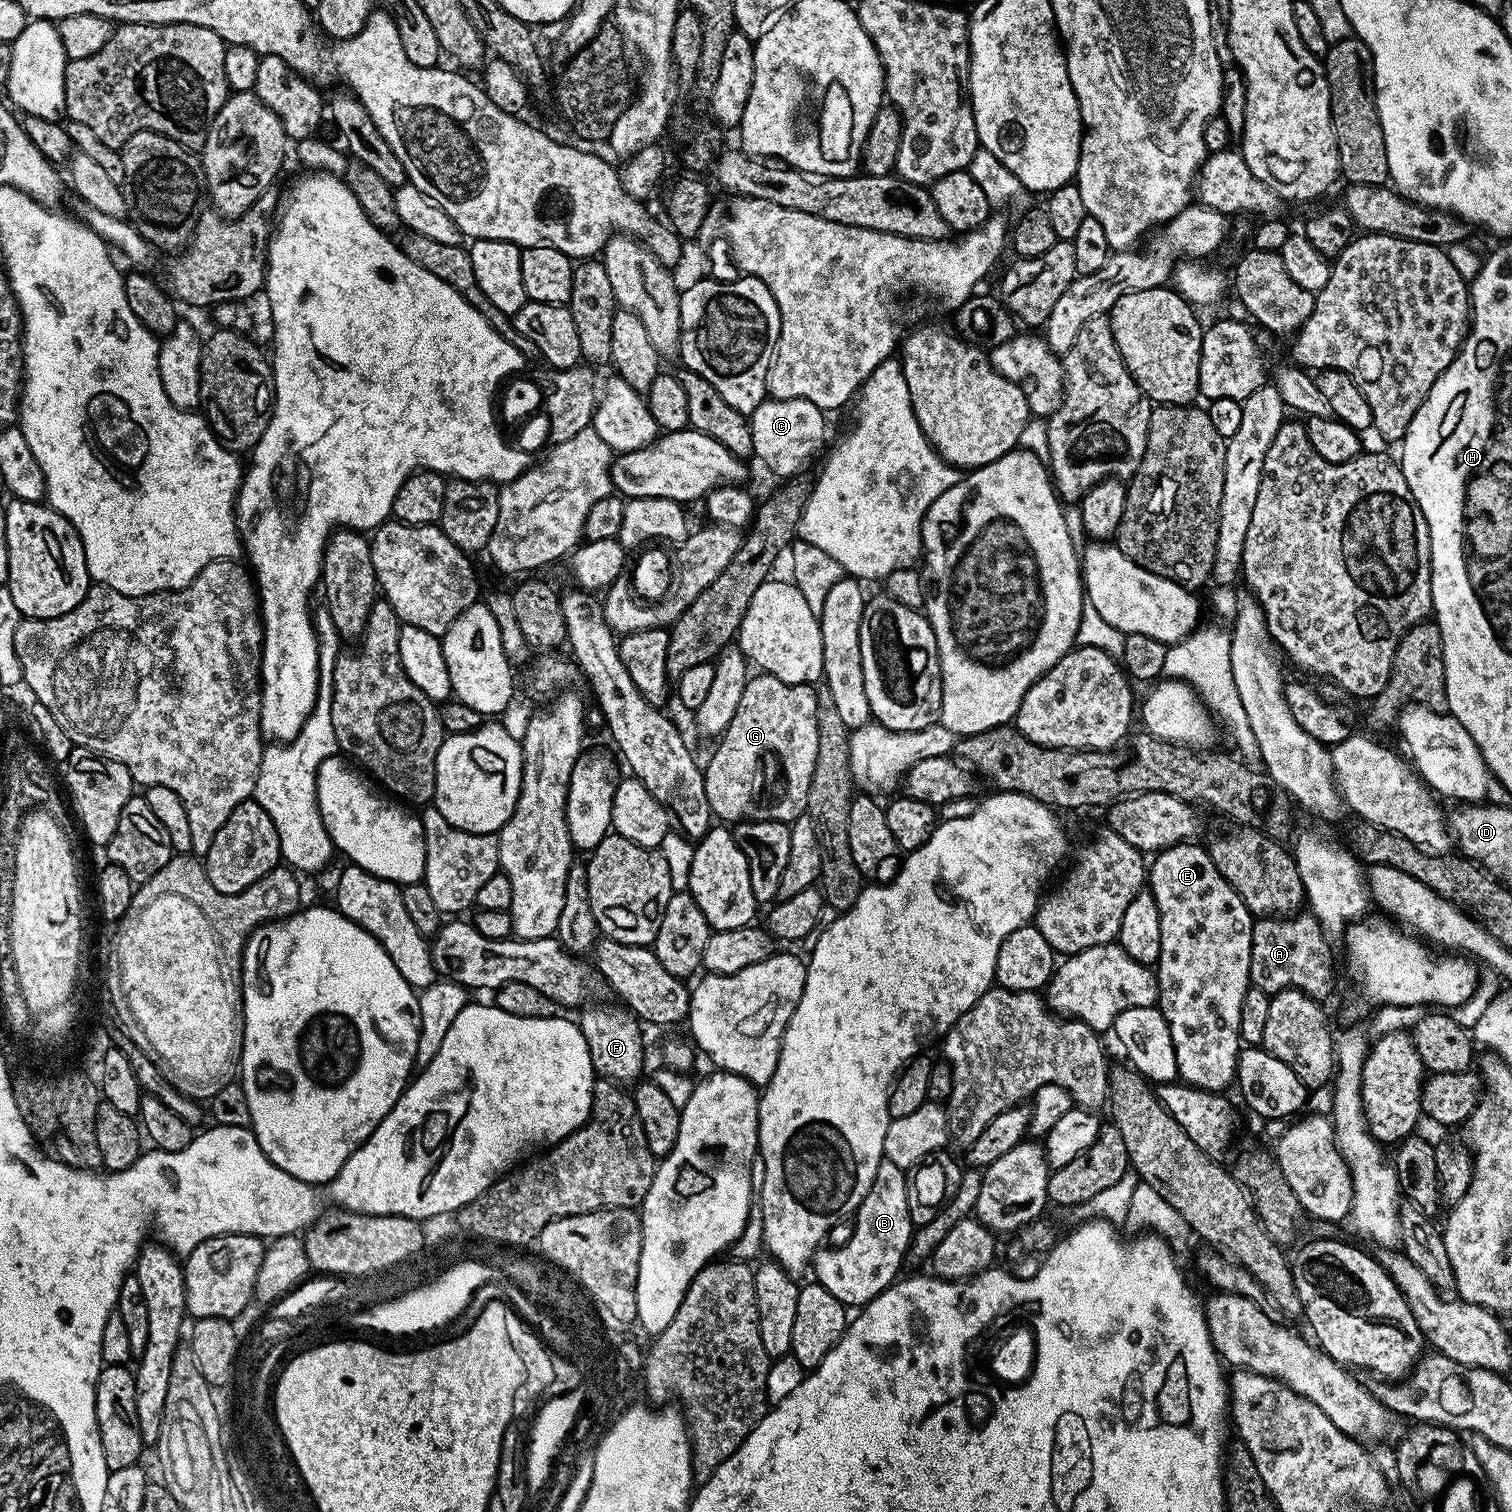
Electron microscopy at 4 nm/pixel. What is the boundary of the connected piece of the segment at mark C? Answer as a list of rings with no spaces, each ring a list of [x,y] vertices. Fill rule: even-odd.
[[[766,398],[752,412],[748,422],[755,459],[758,458],[770,471],[780,476],[779,478],[797,475],[824,438],[824,416],[825,411],[808,399]]]

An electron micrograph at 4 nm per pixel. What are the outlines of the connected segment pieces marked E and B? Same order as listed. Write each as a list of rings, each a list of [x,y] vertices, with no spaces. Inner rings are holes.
[[[1185,842],[1175,844],[1169,848],[1164,848],[1161,852],[1155,853],[1153,862],[1150,864],[1150,891],[1152,897],[1158,902],[1158,914],[1160,915],[1160,933],[1162,942],[1160,943],[1160,958],[1155,965],[1156,981],[1160,991],[1158,1007],[1166,1018],[1170,1038],[1174,1042],[1174,1054],[1176,1055],[1176,1071],[1179,1079],[1183,1083],[1192,1085],[1193,1088],[1203,1088],[1208,1092],[1223,1093],[1227,1084],[1231,1085],[1236,1078],[1236,1063],[1242,1051],[1242,1041],[1240,1038],[1240,1019],[1242,1018],[1242,998],[1246,998],[1246,990],[1250,987],[1248,975],[1250,974],[1250,954],[1252,953],[1252,926],[1254,917],[1248,911],[1247,906],[1242,902],[1242,898],[1218,874],[1214,862],[1208,857],[1207,847],[1199,848],[1196,842]]]
[[[881,1161],[866,1198],[854,1213],[852,1236],[842,1245],[824,1246],[815,1253],[815,1283],[830,1290],[844,1305],[867,1304],[901,1275],[900,1267],[904,1264],[904,1255],[905,1258],[909,1255],[914,1233],[908,1201],[909,1183],[905,1169]]]

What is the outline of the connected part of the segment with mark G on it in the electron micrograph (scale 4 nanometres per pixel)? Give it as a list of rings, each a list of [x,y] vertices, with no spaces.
[[[767,674],[756,675],[749,679],[746,690],[742,690],[742,702],[738,702],[738,710],[734,718],[730,718],[730,726],[719,737],[720,745],[713,750],[708,764],[703,765],[706,798],[712,807],[713,817],[720,822],[736,822],[741,818],[791,822],[808,810],[810,778],[818,758],[816,688],[810,684],[790,685]]]

